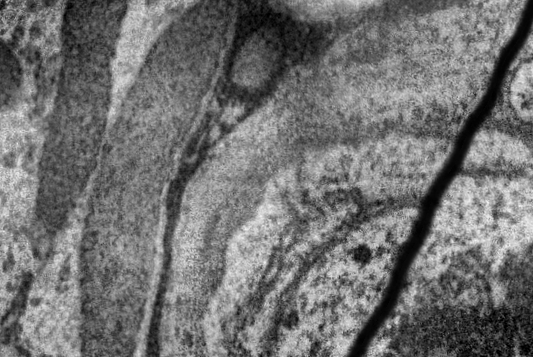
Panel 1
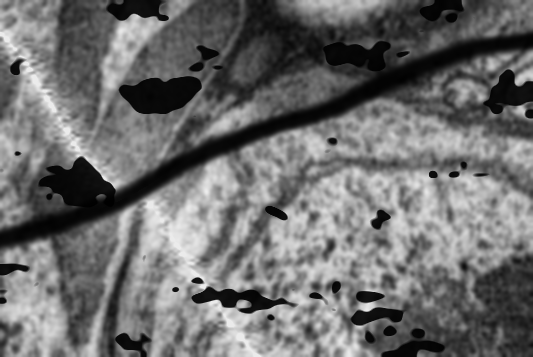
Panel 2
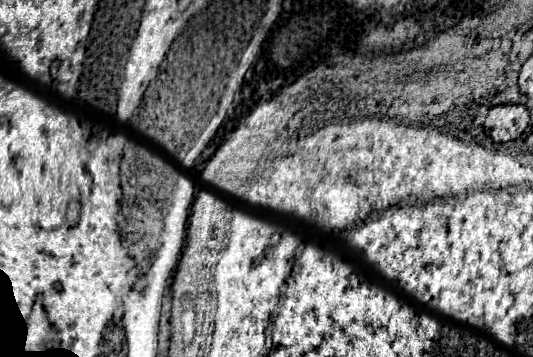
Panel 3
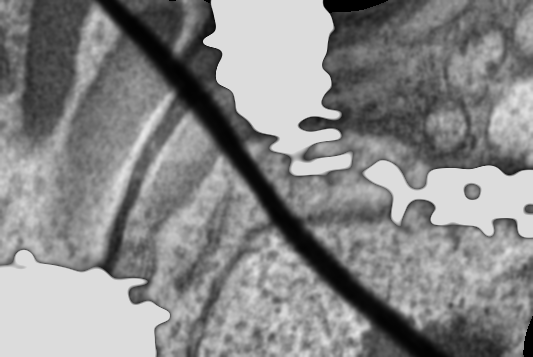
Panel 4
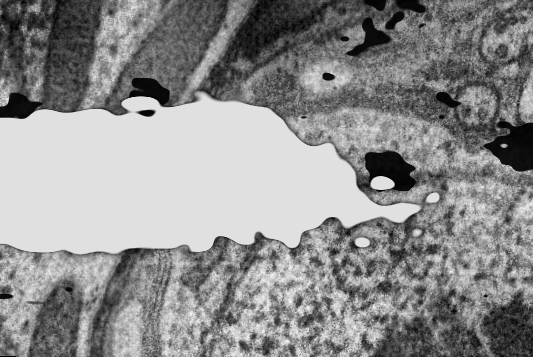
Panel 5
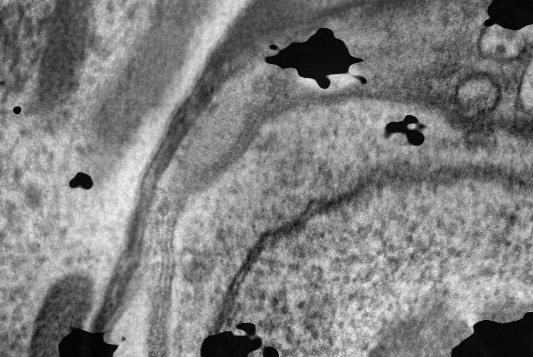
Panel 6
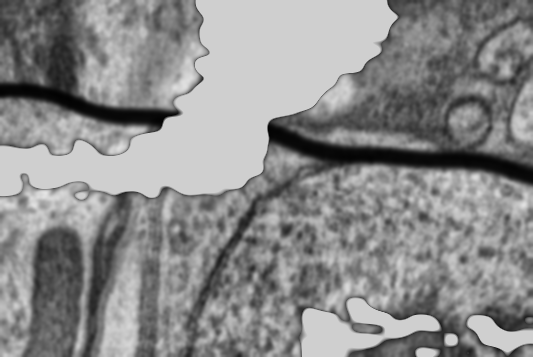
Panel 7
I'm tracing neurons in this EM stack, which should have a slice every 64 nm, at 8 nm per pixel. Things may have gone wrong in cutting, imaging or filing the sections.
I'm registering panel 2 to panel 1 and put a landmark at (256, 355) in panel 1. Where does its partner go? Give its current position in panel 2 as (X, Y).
(199, 339)

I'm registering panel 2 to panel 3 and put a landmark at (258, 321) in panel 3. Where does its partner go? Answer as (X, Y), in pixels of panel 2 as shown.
(189, 342)

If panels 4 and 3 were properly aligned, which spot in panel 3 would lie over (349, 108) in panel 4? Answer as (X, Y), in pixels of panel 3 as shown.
(417, 100)

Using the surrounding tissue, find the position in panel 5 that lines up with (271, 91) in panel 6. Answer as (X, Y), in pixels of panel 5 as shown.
(270, 94)

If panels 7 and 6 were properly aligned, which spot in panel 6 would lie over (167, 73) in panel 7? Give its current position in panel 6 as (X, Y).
(171, 60)

